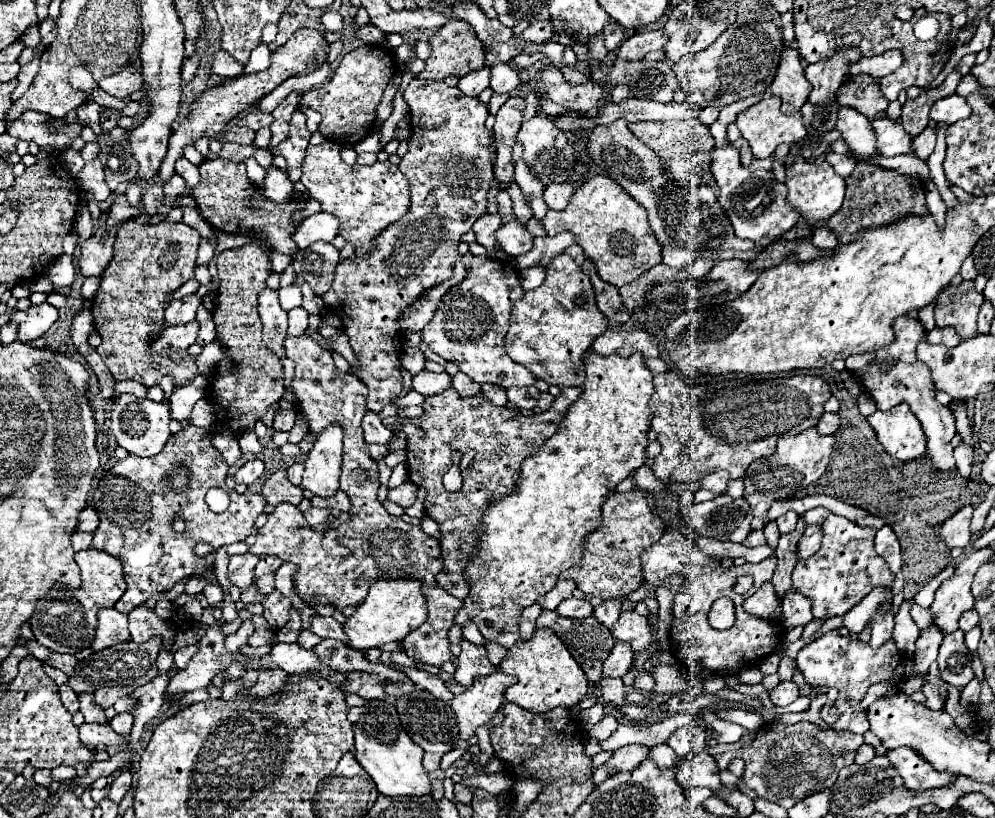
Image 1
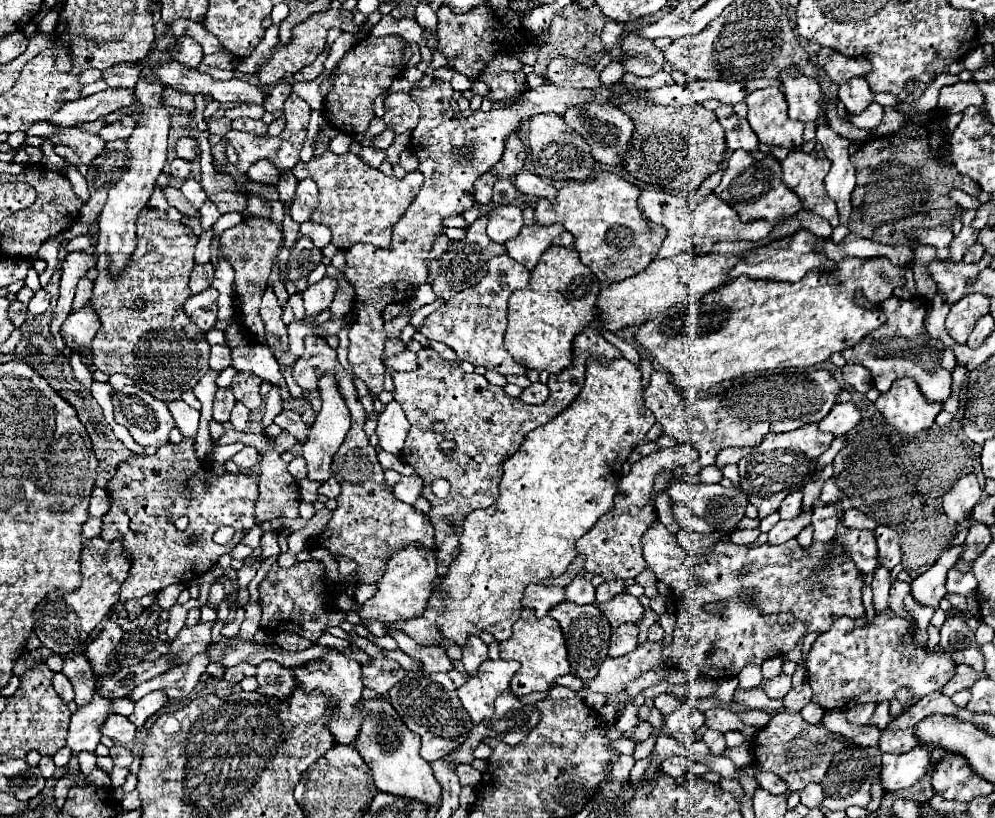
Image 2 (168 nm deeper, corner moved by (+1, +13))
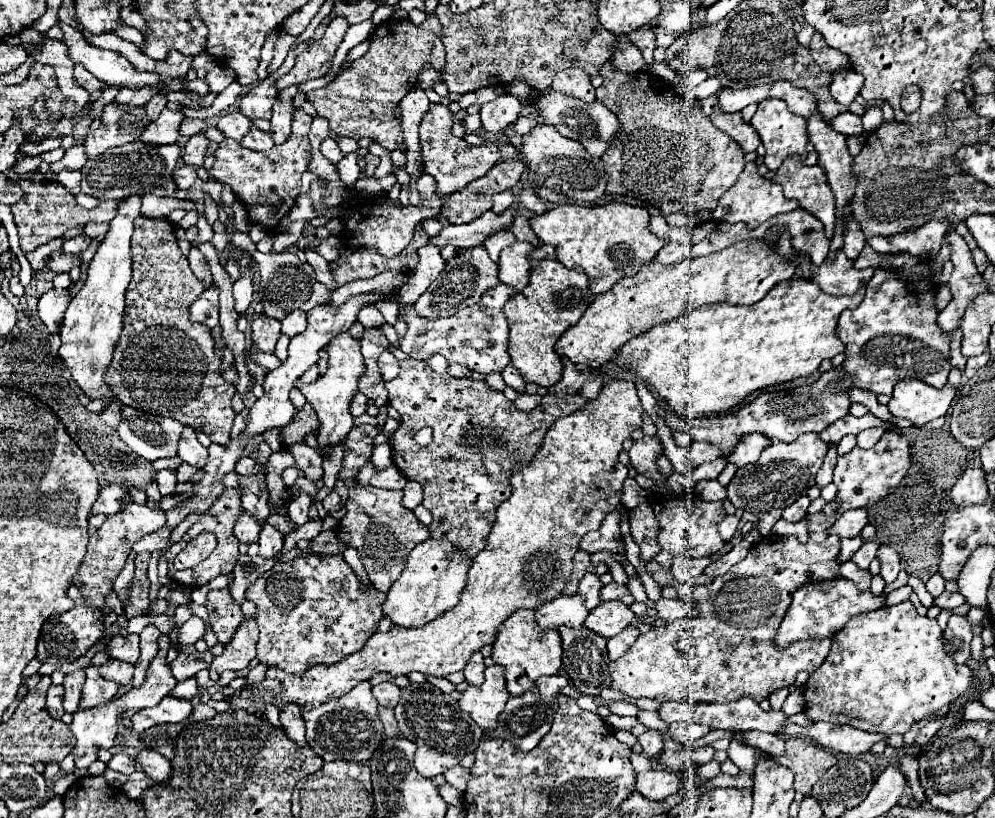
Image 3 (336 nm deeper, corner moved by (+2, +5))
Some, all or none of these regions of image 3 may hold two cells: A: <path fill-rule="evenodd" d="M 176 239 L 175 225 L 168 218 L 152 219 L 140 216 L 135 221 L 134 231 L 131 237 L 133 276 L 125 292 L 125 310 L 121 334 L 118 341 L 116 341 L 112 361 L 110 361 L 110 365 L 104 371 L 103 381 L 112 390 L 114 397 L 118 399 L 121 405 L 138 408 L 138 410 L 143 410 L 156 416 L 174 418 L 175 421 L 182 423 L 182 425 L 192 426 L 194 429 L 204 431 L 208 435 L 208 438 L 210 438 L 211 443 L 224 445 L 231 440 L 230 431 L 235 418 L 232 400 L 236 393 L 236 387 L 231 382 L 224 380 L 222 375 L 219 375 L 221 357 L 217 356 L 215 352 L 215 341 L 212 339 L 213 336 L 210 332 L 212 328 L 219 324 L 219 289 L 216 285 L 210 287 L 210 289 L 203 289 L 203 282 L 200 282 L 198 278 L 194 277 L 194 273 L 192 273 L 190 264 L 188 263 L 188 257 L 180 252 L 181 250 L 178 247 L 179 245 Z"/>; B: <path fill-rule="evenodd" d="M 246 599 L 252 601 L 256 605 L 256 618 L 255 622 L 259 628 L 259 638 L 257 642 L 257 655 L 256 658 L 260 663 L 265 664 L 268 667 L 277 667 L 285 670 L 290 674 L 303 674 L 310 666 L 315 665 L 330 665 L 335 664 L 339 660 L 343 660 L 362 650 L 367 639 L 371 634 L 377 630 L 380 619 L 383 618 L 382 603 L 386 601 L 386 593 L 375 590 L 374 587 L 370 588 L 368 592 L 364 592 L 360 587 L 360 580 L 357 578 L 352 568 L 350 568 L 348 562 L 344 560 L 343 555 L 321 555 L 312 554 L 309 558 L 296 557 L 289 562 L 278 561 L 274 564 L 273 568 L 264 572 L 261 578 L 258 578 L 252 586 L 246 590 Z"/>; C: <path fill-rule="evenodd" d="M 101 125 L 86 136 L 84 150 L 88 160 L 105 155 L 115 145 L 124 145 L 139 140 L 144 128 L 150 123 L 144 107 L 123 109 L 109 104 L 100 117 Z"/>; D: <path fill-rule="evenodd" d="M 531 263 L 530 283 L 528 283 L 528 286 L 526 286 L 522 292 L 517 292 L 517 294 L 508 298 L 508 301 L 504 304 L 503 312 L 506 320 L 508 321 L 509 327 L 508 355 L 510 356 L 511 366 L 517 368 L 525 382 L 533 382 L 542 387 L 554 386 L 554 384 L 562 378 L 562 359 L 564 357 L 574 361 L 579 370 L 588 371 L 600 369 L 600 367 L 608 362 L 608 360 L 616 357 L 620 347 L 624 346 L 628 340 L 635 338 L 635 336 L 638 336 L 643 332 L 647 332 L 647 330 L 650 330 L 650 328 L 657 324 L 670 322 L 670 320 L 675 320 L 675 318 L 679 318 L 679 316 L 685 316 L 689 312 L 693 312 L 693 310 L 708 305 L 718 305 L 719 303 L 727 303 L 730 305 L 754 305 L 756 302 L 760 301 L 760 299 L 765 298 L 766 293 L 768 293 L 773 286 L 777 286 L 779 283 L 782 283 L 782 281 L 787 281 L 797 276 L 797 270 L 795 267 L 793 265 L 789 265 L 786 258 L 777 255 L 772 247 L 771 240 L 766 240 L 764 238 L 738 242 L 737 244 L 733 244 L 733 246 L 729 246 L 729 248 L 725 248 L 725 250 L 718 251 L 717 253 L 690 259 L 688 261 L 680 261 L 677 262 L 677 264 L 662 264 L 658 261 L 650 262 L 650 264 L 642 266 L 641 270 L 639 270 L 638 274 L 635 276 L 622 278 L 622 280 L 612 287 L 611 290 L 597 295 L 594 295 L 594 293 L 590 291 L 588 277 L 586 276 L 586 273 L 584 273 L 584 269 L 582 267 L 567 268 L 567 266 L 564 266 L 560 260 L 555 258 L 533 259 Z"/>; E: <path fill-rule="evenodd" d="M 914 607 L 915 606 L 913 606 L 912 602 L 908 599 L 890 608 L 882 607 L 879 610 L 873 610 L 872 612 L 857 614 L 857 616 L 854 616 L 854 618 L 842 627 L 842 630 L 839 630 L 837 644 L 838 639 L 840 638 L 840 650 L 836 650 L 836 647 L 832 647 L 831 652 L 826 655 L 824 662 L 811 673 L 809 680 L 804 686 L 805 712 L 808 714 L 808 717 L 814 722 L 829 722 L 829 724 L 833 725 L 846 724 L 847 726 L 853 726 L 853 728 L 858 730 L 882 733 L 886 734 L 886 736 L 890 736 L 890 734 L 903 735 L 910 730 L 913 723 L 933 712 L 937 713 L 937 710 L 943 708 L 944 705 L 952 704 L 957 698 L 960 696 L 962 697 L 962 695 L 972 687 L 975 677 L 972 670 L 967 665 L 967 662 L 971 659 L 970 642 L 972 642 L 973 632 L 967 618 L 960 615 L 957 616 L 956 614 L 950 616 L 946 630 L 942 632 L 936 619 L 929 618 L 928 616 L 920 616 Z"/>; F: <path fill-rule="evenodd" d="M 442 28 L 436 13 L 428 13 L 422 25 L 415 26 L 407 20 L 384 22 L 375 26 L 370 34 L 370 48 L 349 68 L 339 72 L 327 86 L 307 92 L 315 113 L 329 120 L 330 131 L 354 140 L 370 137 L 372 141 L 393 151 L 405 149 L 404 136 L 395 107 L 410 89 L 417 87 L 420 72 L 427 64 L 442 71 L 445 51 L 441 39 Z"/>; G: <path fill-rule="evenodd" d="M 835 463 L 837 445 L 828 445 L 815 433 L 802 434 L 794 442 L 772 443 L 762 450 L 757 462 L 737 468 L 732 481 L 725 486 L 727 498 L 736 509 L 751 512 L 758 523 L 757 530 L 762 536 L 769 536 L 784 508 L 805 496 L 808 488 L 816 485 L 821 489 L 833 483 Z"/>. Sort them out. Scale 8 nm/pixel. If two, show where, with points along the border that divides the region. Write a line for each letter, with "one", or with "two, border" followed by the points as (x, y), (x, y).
A: two, border (204, 289), (189, 305), (188, 318), (191, 321), (202, 323), (211, 328)
B: one
C: one
D: two, border (595, 295), (577, 321), (555, 342), (555, 351), (561, 359)
E: two, border (943, 632), (943, 649), (957, 663), (966, 664)
F: one
G: two, border (829, 445), (821, 466), (815, 474), (814, 480), (816, 484)

